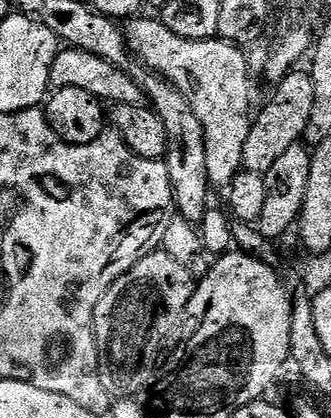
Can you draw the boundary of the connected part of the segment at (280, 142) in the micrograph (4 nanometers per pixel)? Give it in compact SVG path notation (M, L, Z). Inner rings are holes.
M294 69L282 77L272 88L273 96L265 103L261 112L252 116L247 141L243 145L242 168L251 173L265 175L291 145L302 142L313 104L313 76L308 70Z

